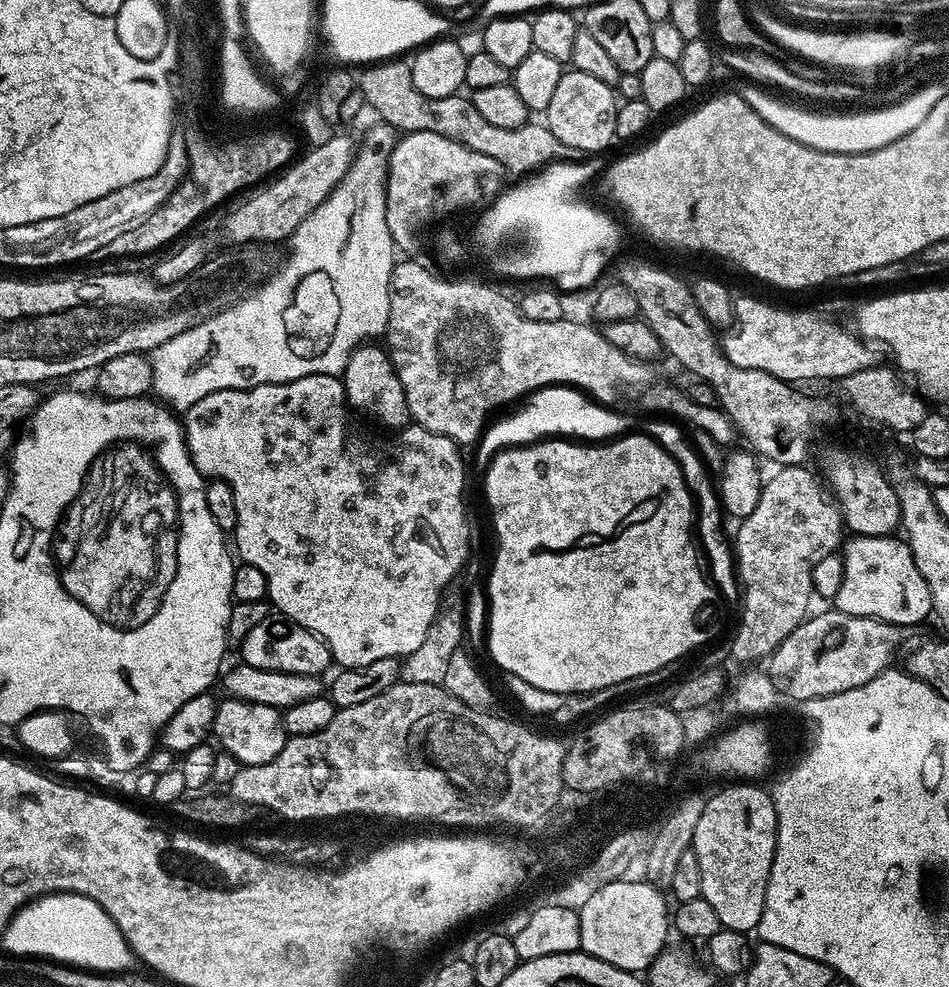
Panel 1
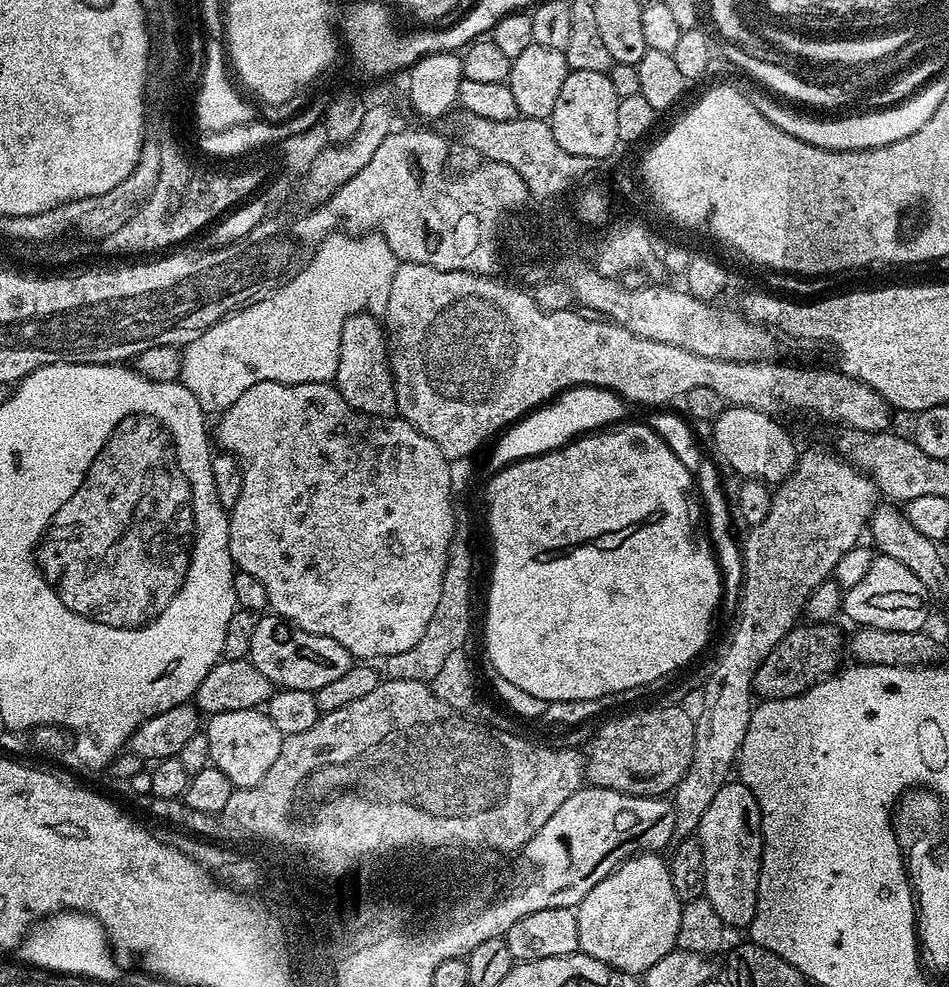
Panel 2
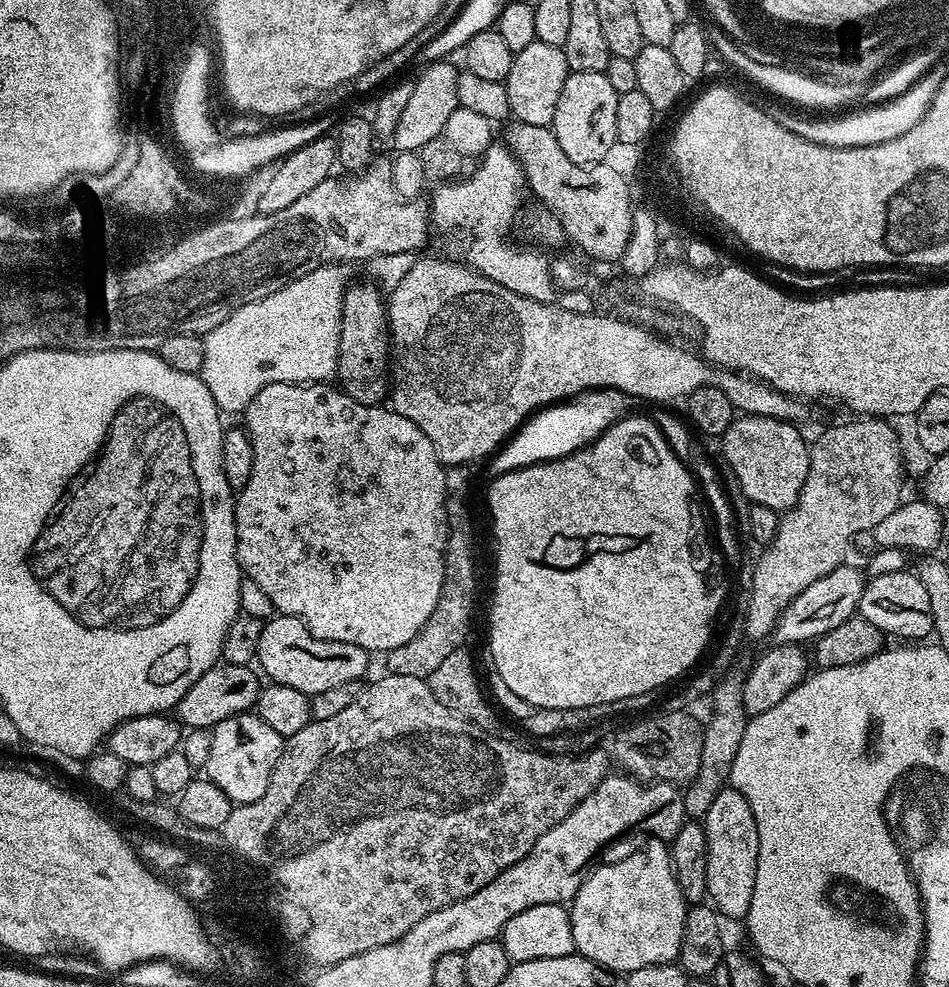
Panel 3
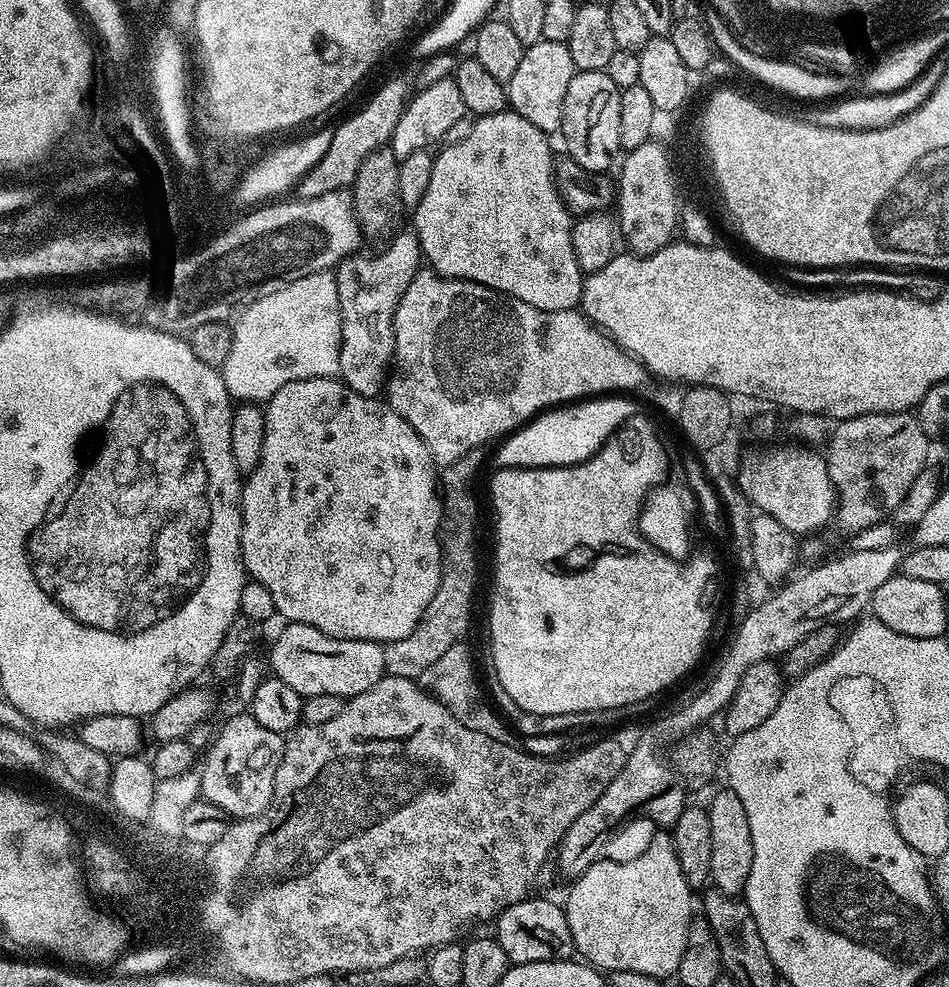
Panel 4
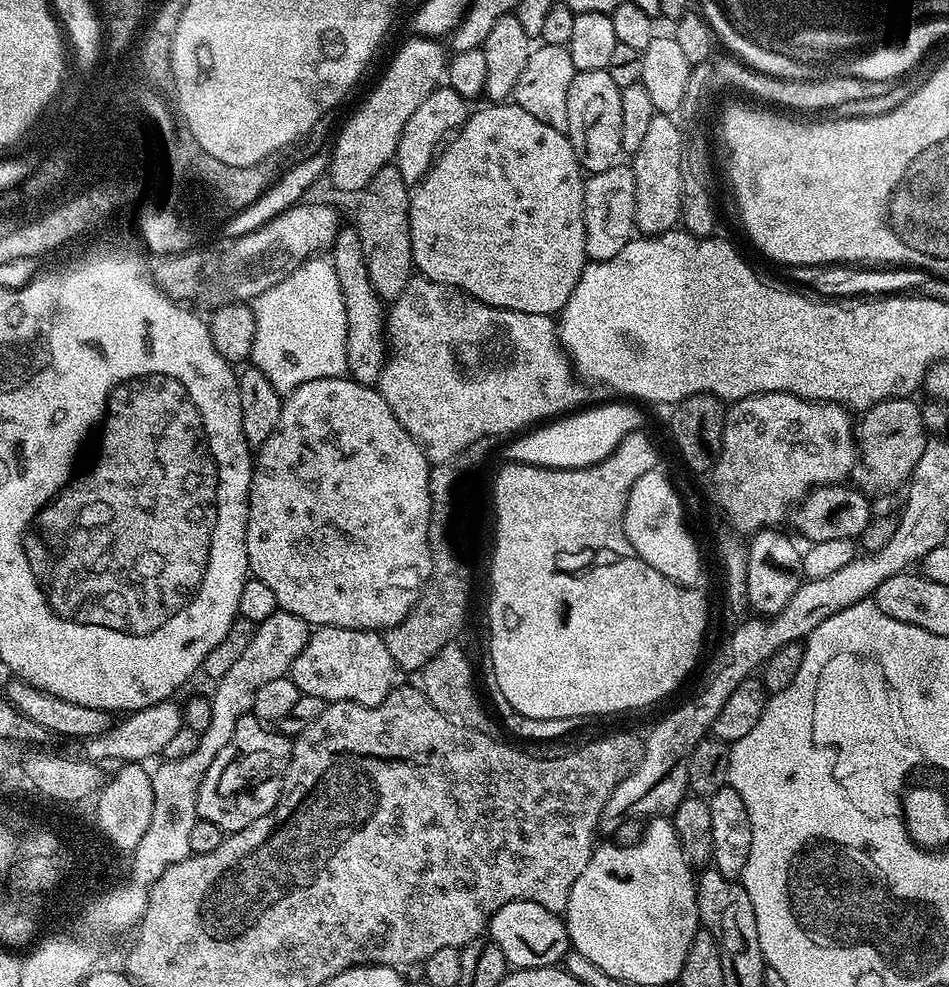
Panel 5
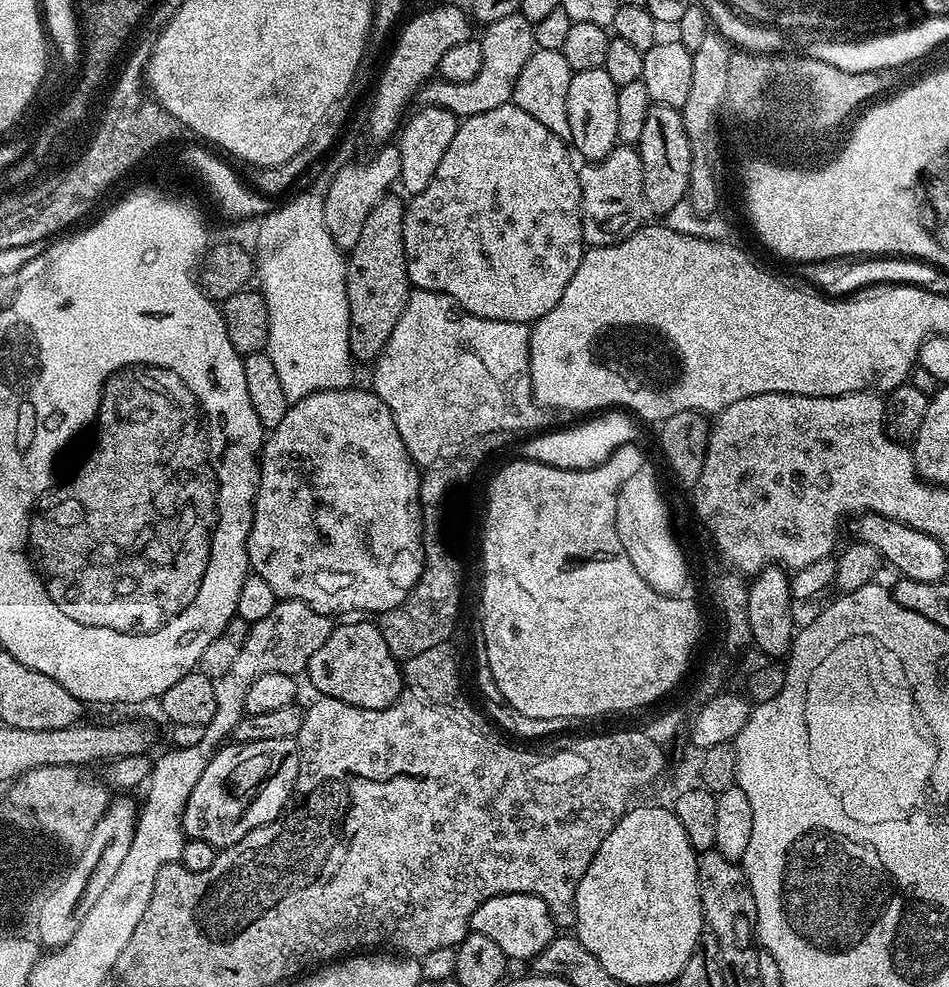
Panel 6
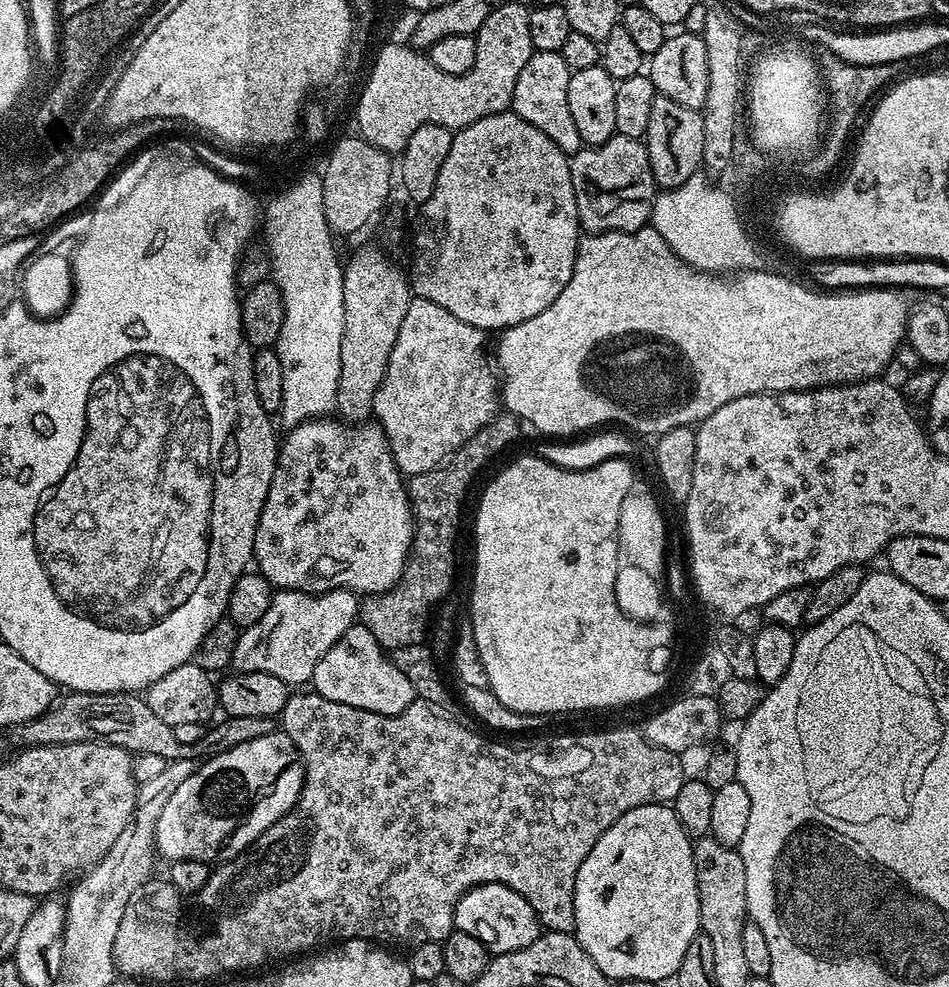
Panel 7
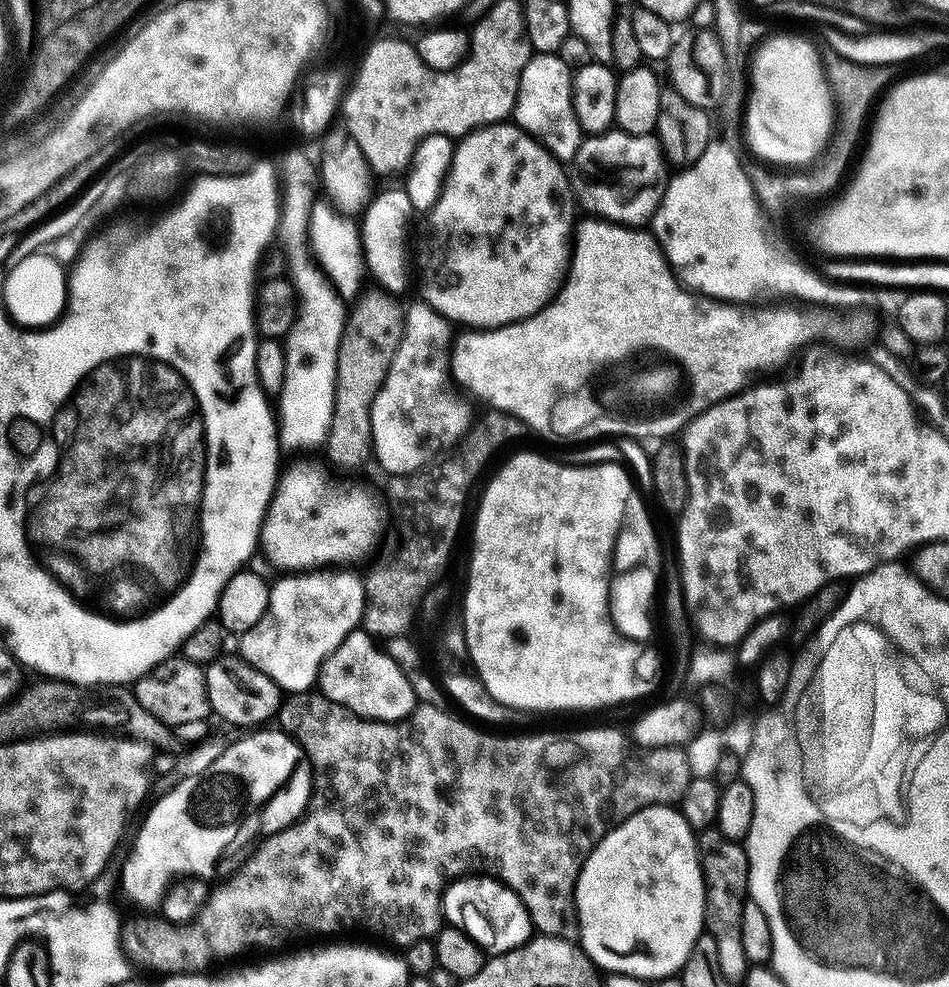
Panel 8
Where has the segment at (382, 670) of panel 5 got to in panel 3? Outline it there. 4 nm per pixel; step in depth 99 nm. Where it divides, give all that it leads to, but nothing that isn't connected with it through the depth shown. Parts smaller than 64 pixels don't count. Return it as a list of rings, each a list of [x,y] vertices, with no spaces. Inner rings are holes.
[[[276,614],[265,623],[262,638],[258,638],[256,660],[260,664],[259,671],[265,677],[268,675],[271,683],[294,686],[294,690],[311,694],[330,690],[330,686],[342,686],[342,682],[363,681],[370,654],[365,648],[353,644],[318,638],[310,634],[308,627],[298,618]]]

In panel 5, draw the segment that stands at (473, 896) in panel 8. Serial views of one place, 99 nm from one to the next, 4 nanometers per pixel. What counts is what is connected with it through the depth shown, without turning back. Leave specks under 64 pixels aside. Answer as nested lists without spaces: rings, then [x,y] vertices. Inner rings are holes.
[[[519,900],[506,902],[489,920],[487,935],[502,950],[513,969],[550,968],[559,965],[570,951],[568,927],[557,913],[546,910],[538,902]]]

